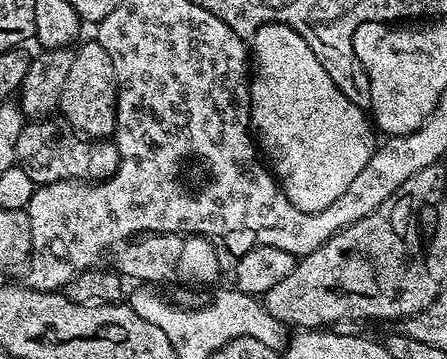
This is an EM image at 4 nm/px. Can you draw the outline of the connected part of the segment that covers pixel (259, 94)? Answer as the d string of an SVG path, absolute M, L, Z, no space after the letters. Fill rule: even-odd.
M270 22L251 39L251 127L258 149L280 183L280 189L299 211L323 211L348 190L375 151L366 111L353 105L329 79L305 40L287 25Z

